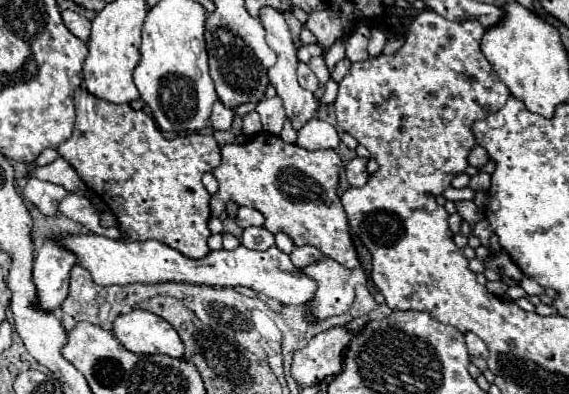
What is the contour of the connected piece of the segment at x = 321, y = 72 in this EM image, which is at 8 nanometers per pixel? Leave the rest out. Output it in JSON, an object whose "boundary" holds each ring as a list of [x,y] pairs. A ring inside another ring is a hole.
{"boundary":[[[314,57],[310,63],[308,63],[308,67],[314,71],[314,75],[318,77],[318,83],[320,83],[320,87],[318,87],[318,91],[314,93],[318,99],[322,97],[322,93],[324,93],[324,87],[326,87],[326,81],[330,79],[330,71],[328,71],[328,67],[326,67],[326,63],[324,63],[324,59],[322,57]]]}

